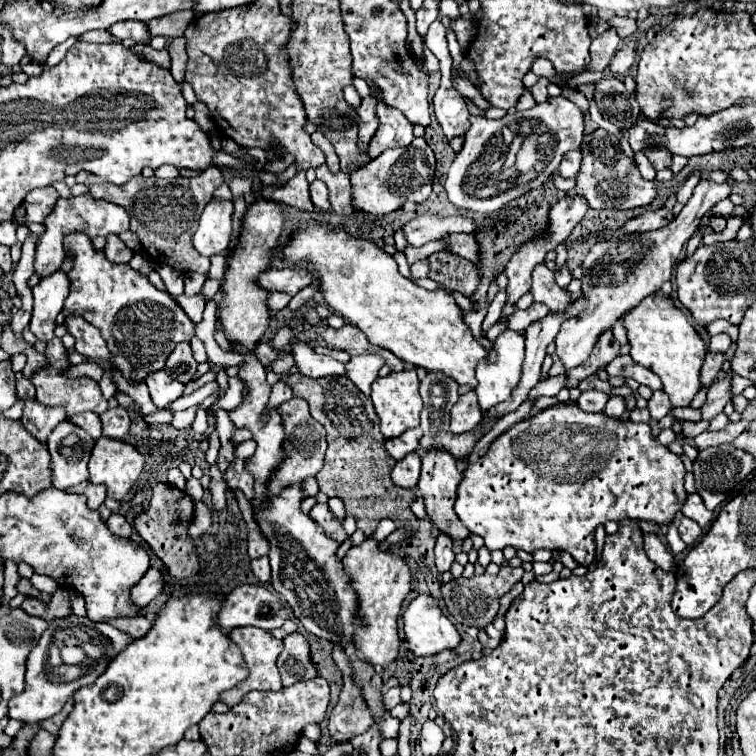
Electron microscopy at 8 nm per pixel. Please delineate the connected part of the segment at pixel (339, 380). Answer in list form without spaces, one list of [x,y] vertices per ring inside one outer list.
[[[291,373],[281,377],[293,389],[295,397],[303,397],[309,403],[311,417],[319,421],[327,431],[327,457],[323,469],[317,473],[319,491],[327,497],[339,497],[345,503],[345,515],[355,517],[357,529],[371,537],[381,519],[395,521],[397,529],[411,529],[411,537],[419,529],[419,519],[411,511],[411,503],[417,499],[413,489],[397,487],[391,481],[391,469],[395,459],[385,449],[385,437],[381,437],[377,425],[379,417],[373,403],[363,395],[349,377],[321,377],[309,379],[301,373]]]

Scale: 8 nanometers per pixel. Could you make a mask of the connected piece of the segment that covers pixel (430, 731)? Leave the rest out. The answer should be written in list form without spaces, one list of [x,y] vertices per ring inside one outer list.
[[[425,721],[423,727],[421,727],[421,733],[419,733],[419,745],[421,745],[421,751],[423,755],[437,755],[439,749],[441,749],[441,743],[443,743],[445,735],[443,731],[435,725],[435,721]]]

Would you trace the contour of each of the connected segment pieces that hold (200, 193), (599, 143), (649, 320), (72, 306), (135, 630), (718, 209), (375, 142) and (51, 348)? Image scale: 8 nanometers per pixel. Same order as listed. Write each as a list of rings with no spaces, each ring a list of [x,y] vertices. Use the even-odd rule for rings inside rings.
[[[209,167],[201,175],[191,177],[191,179],[181,177],[173,185],[169,183],[163,185],[161,179],[143,177],[143,175],[135,175],[133,181],[127,181],[123,185],[113,185],[85,171],[77,173],[75,179],[77,183],[85,183],[93,197],[113,201],[125,207],[125,211],[131,217],[131,231],[139,237],[143,249],[151,255],[155,263],[169,265],[177,271],[197,271],[197,273],[209,271],[209,259],[201,257],[193,249],[191,237],[193,237],[193,229],[197,229],[197,219],[201,217],[205,205],[213,197],[213,191],[223,183],[223,173],[217,167]]]
[[[597,129],[581,141],[583,163],[577,173],[577,195],[583,195],[593,209],[631,209],[649,205],[655,197],[653,181],[645,181],[635,165],[625,157],[615,135],[605,129]]]
[[[657,291],[641,301],[637,309],[625,315],[625,327],[633,361],[659,375],[673,407],[689,407],[701,389],[701,367],[705,361],[707,345],[689,323],[687,315],[671,303],[671,297]]]
[[[67,233],[63,241],[65,241],[65,253],[71,257],[71,271],[67,273],[71,285],[63,305],[65,317],[79,315],[101,331],[103,339],[109,345],[109,351],[113,353],[111,365],[119,367],[123,377],[141,381],[149,373],[163,369],[175,345],[181,341],[191,341],[193,337],[193,321],[187,317],[187,313],[177,305],[177,301],[167,291],[155,289],[149,283],[149,279],[139,271],[135,271],[133,267],[129,267],[129,263],[111,263],[103,251],[97,251],[93,247],[91,239],[85,233]]]
[[[143,613],[143,615],[135,615],[135,617],[117,617],[117,619],[109,621],[109,623],[113,627],[117,627],[117,629],[129,633],[129,635],[133,635],[133,639],[139,639],[139,637],[143,637],[151,629],[153,621],[155,621],[153,617],[149,617],[149,615]]]
[[[726,198],[722,201],[720,201],[719,203],[717,203],[709,211],[709,215],[711,215],[711,213],[712,213],[714,215],[721,215],[721,216],[728,218],[731,215],[734,207],[735,207],[735,205],[731,202],[731,200],[729,198]]]
[[[371,87],[371,95],[377,99],[379,127],[373,135],[373,139],[369,141],[369,151],[367,153],[369,153],[371,159],[375,159],[385,149],[409,145],[413,141],[413,125],[397,109],[391,109],[389,105],[385,105],[379,89]]]
[[[53,337],[47,343],[45,355],[47,355],[49,361],[31,377],[31,383],[37,387],[37,401],[41,405],[63,407],[67,411],[67,417],[73,417],[73,415],[83,413],[83,411],[93,411],[93,413],[101,415],[103,411],[109,409],[107,399],[101,395],[101,389],[99,389],[97,381],[93,381],[91,377],[75,377],[75,379],[67,377],[67,369],[71,369],[71,363],[69,363],[67,351],[65,351],[59,337]]]

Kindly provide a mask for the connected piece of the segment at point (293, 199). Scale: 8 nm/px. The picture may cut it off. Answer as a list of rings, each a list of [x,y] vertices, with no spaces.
[[[297,173],[293,179],[289,179],[285,185],[281,187],[273,187],[273,185],[265,185],[261,189],[263,197],[271,197],[273,201],[281,201],[287,205],[293,205],[301,211],[311,213],[315,209],[311,195],[309,195],[309,183],[305,179],[305,173]]]

